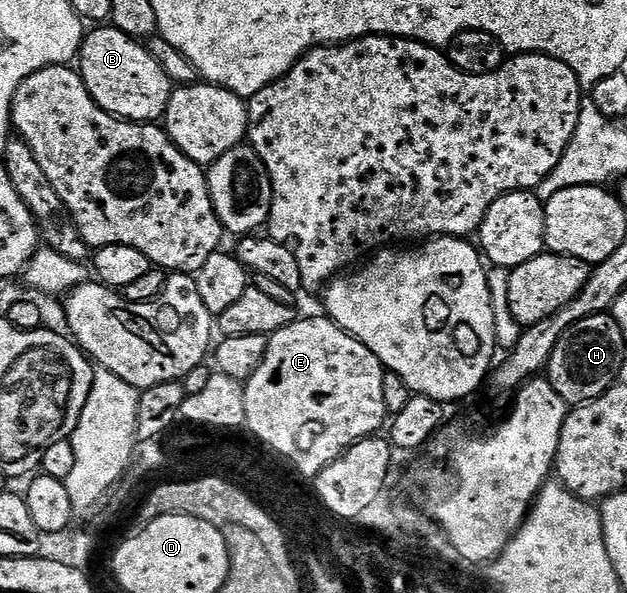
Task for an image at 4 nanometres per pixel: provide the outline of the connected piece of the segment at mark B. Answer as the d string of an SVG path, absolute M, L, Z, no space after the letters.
M93 28L85 38L85 43L79 46L79 73L85 81L85 87L90 96L108 114L114 114L116 118L124 118L127 122L140 122L153 124L164 119L165 109L169 103L169 95L173 93L174 83L163 72L163 68L150 56L148 49L138 39L128 38L123 32L112 28Z

